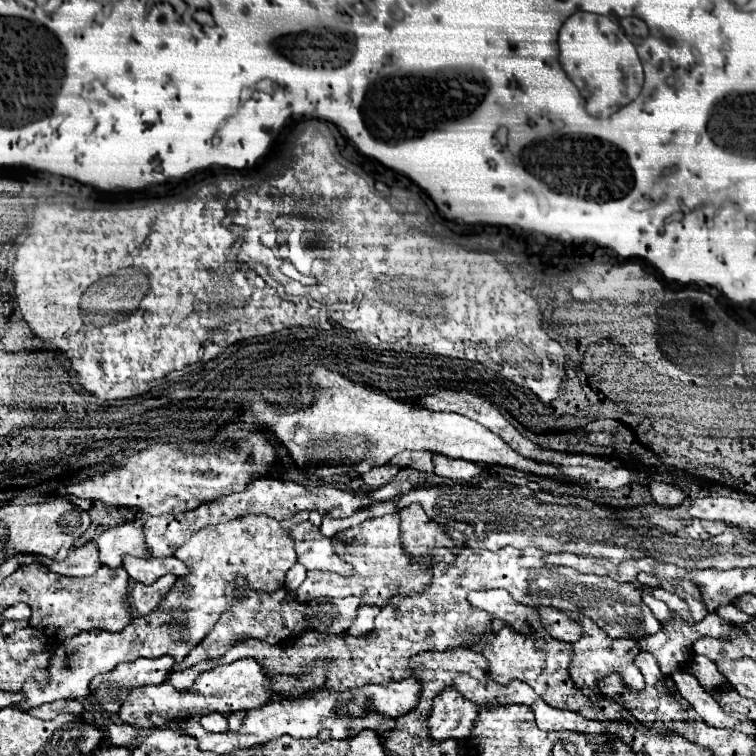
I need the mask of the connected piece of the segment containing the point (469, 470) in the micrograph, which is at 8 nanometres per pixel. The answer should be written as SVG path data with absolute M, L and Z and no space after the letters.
M434 454L434 474L452 478L452 480L472 480L482 468L478 464L466 462L466 460L452 460L442 454Z

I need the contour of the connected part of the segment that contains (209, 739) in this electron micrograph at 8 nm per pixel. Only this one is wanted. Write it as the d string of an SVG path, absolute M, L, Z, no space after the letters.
M320 690L316 694L318 696L314 696L314 698L304 696L296 702L276 700L276 702L270 702L268 706L264 706L260 710L250 710L242 728L240 728L240 732L228 730L224 734L212 734L212 732L206 732L196 718L180 720L180 726L186 734L190 734L198 740L198 746L202 750L210 750L210 752L216 752L216 754L230 754L230 750L238 750L238 746L250 748L250 746L266 744L272 738L278 738L280 734L290 734L294 738L314 738L320 730L328 728L328 730L332 730L332 736L340 740L340 738L350 738L354 734L360 734L366 728L376 730L378 734L394 728L394 718L382 718L382 714L370 714L370 718L358 718L358 722L346 722L344 718L334 718L334 706L338 706L338 702L346 702L346 694L328 692L328 690Z

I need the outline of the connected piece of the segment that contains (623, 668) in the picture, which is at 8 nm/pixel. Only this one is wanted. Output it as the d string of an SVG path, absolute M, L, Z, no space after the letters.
M570 612L572 616L580 616L580 622L584 624L584 636L574 642L574 662L570 668L570 676L574 678L576 686L588 696L588 698L598 698L602 700L602 694L598 692L598 682L602 678L606 678L606 674L620 674L622 682L626 682L626 686L630 686L632 690L642 690L644 688L644 678L638 670L638 666L634 664L634 658L638 656L640 648L636 644L636 640L612 640L606 636L606 632L590 618Z

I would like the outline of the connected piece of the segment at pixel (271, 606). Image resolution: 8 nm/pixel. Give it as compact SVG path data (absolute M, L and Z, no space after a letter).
M238 578L234 584L234 592L244 592L244 598L234 598L232 608L220 616L220 620L212 628L212 632L184 658L184 662L180 662L180 666L176 662L172 666L172 672L190 668L202 660L220 658L226 652L226 648L230 648L234 642L240 642L246 638L260 638L268 644L278 644L290 636L300 636L306 630L310 630L310 624L304 618L306 604L302 604L302 602L298 602L298 598L294 598L294 590L280 588L270 594L260 594L260 592L252 590L242 578Z

